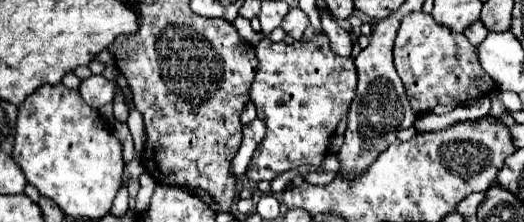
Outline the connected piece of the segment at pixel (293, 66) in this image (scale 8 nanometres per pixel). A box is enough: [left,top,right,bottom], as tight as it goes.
[246,33,356,183]

